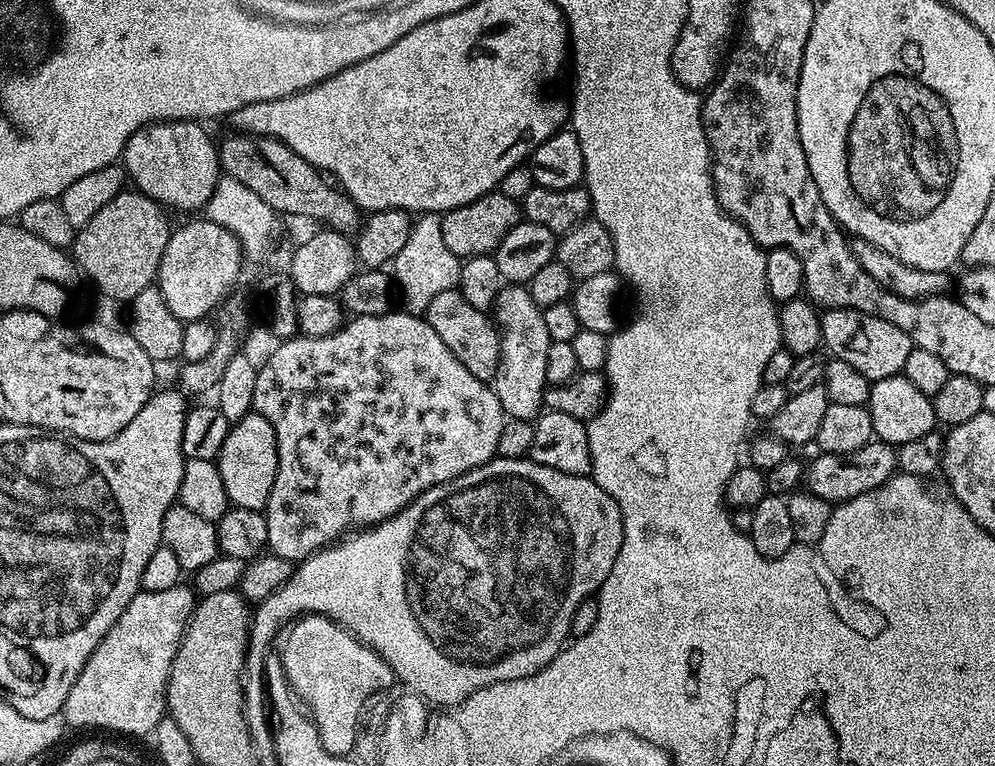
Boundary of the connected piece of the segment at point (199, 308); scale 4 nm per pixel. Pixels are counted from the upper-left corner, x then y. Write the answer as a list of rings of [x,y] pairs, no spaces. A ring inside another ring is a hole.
[[[200,218],[180,229],[177,227],[166,242],[166,250],[162,250],[158,273],[158,287],[166,306],[170,306],[170,314],[187,322],[205,319],[213,310],[219,309],[235,289],[232,287],[240,276],[240,263],[245,260],[238,238],[234,238],[226,226]]]

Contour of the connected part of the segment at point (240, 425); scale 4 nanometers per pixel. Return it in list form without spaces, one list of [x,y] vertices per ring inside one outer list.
[[[253,411],[235,421],[226,434],[226,442],[222,442],[218,463],[229,505],[264,512],[268,507],[270,490],[274,490],[274,478],[278,474],[278,446],[274,426],[270,426],[262,414]]]

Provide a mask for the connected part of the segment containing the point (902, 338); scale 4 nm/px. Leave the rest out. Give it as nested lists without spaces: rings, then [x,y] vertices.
[[[849,308],[827,309],[821,315],[820,322],[823,347],[828,347],[835,359],[854,366],[868,381],[875,382],[903,373],[906,358],[914,345],[909,336],[898,330],[898,326],[885,322],[883,318],[874,318],[874,314],[862,314]]]

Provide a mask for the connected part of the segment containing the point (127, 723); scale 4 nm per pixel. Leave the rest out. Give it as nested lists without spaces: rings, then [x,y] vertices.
[[[175,584],[170,590],[137,592],[78,674],[62,709],[65,725],[109,728],[128,736],[155,733],[159,720],[166,715],[172,663],[184,637],[184,628],[198,603],[197,593],[186,584]]]

